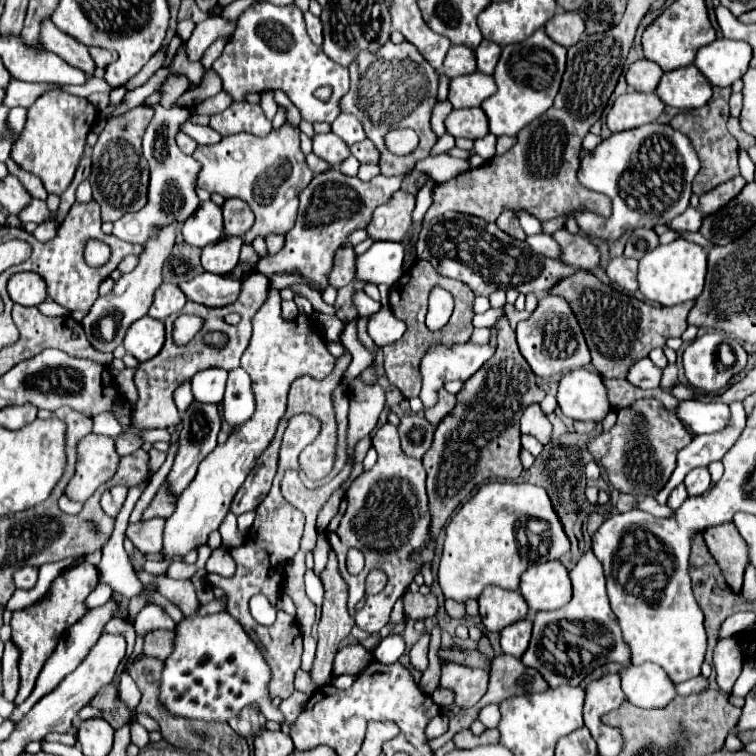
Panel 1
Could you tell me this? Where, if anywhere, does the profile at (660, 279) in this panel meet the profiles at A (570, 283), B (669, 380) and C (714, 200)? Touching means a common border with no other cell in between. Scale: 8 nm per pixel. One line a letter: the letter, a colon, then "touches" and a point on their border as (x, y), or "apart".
A: touches (668, 306)
B: apart
C: apart

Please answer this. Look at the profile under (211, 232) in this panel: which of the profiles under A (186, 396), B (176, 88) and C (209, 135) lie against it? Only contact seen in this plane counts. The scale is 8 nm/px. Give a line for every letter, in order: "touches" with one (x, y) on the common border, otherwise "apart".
A: apart
B: apart
C: apart

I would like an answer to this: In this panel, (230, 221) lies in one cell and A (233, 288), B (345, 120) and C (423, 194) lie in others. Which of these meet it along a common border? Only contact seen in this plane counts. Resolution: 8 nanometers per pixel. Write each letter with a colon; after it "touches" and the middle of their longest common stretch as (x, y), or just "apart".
A: apart
B: apart
C: apart

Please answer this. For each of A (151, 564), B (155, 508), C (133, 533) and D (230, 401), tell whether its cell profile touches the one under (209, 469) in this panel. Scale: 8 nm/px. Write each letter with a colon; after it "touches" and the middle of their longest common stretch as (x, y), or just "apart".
A: touches (163, 557)
B: touches (173, 510)
C: touches (162, 535)
D: touches (254, 399)

